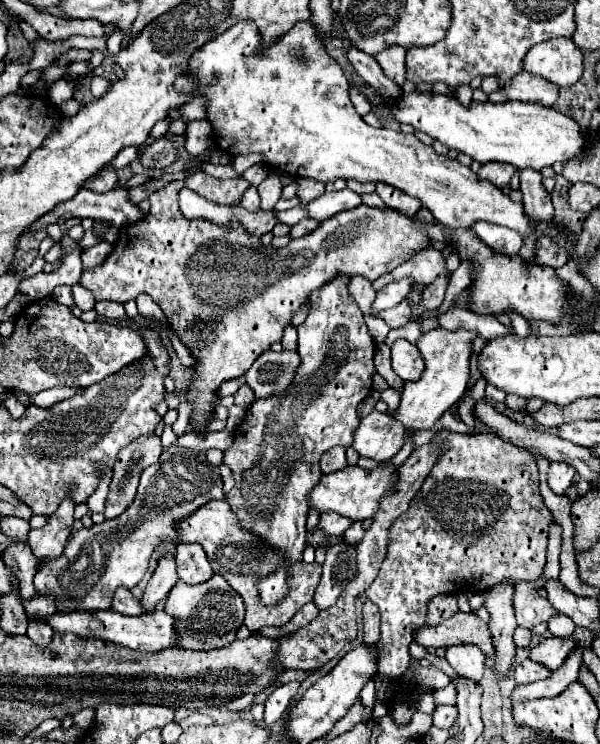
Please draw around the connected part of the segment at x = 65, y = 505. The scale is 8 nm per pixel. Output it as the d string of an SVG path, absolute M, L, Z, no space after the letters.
M64 497L56 513L48 517L48 523L44 527L30 529L28 545L32 553L40 559L60 557L72 533L72 523L74 523L74 501L72 497Z

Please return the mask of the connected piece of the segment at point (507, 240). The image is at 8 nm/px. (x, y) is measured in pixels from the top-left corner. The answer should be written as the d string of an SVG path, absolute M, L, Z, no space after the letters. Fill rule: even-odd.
M480 221L480 223L474 223L472 229L484 243L488 243L488 247L504 255L516 255L522 247L522 235L508 227Z

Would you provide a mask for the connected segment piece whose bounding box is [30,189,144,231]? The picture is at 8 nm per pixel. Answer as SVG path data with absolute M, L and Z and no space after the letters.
M80 189L70 201L58 204L54 210L34 222L30 229L37 231L50 224L65 222L70 217L90 217L110 221L114 227L126 227L144 219L140 209L128 201L128 191L112 189L108 193L94 193L90 189Z

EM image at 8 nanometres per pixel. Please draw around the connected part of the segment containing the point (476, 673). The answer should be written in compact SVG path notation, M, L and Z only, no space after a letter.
M454 645L448 647L446 651L446 661L452 665L452 669L462 675L468 677L472 681L480 681L482 673L484 673L484 663L486 663L486 655L476 647L476 645Z

